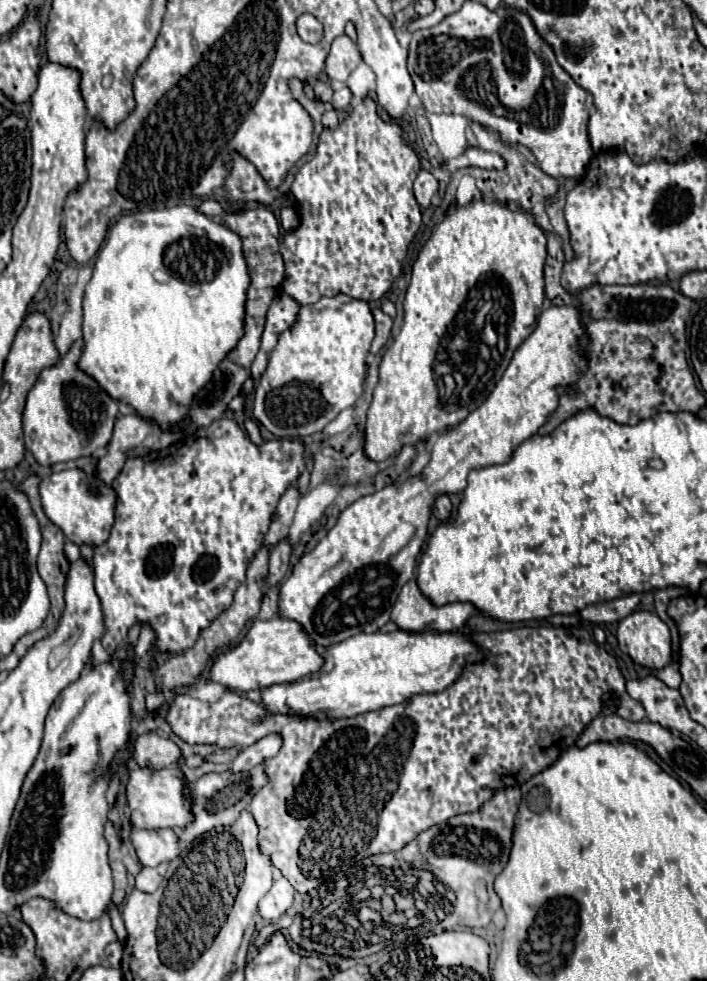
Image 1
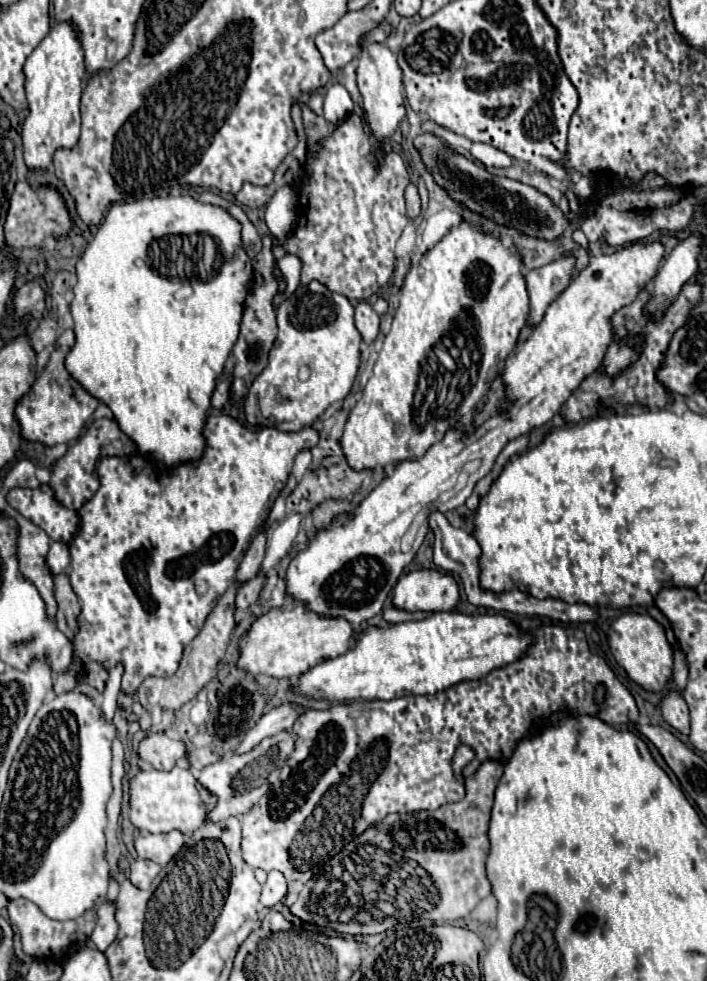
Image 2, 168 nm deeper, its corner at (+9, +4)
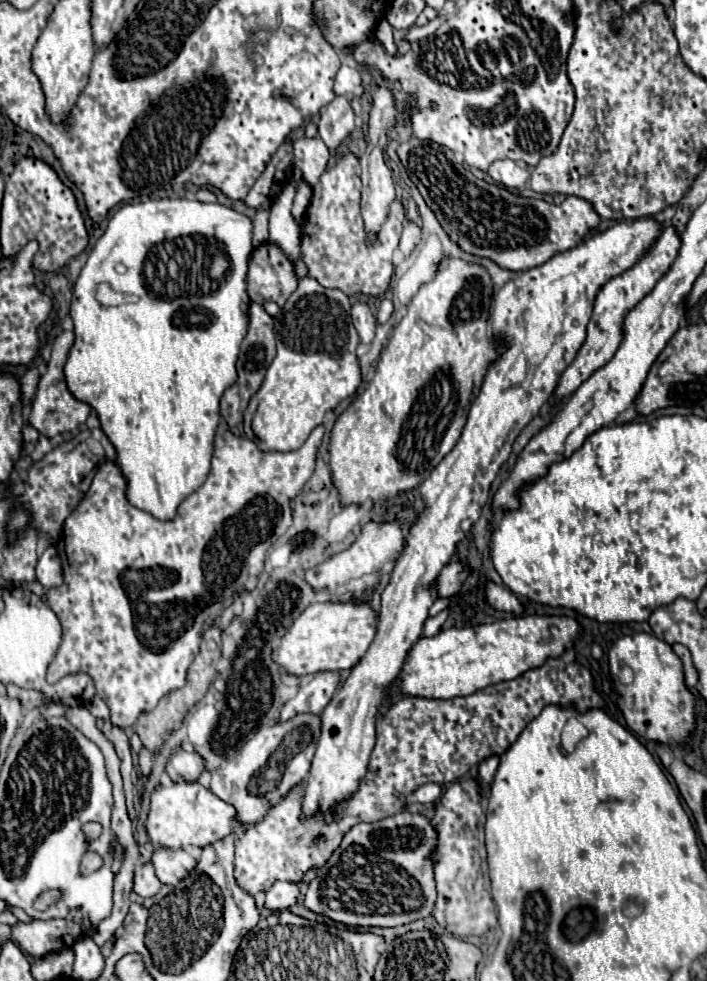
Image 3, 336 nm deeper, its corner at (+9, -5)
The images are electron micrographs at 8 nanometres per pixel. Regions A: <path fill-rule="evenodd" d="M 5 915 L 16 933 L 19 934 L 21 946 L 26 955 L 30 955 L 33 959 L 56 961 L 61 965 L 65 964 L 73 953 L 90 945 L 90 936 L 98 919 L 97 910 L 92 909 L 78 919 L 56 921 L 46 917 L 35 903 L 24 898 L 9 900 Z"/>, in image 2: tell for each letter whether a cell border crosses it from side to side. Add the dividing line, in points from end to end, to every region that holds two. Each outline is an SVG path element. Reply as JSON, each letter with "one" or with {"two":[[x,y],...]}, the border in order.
{"A":"one"}

